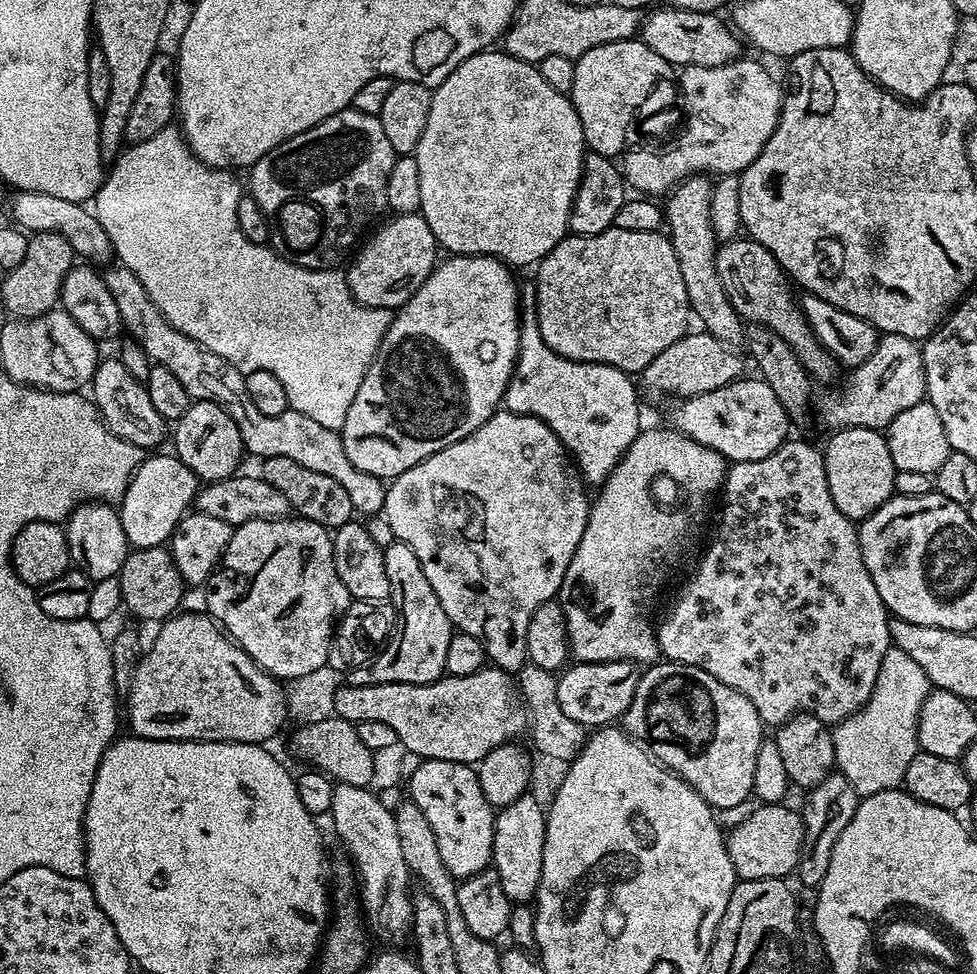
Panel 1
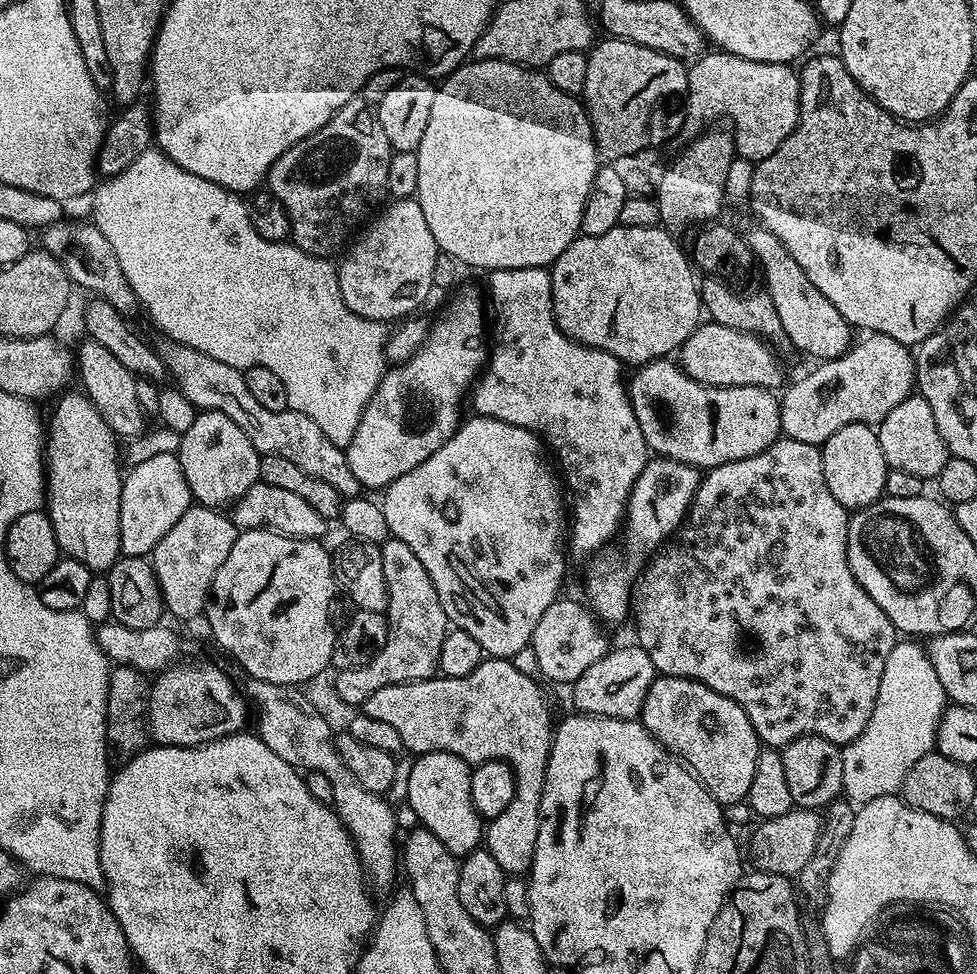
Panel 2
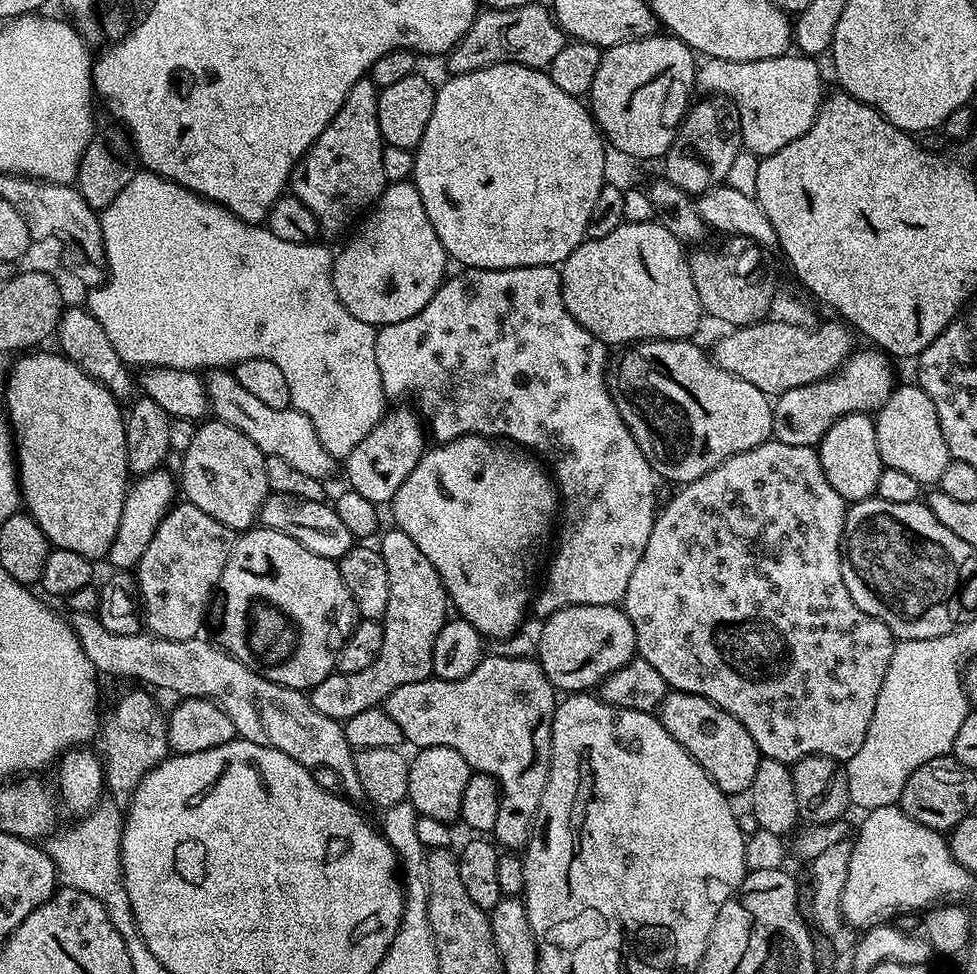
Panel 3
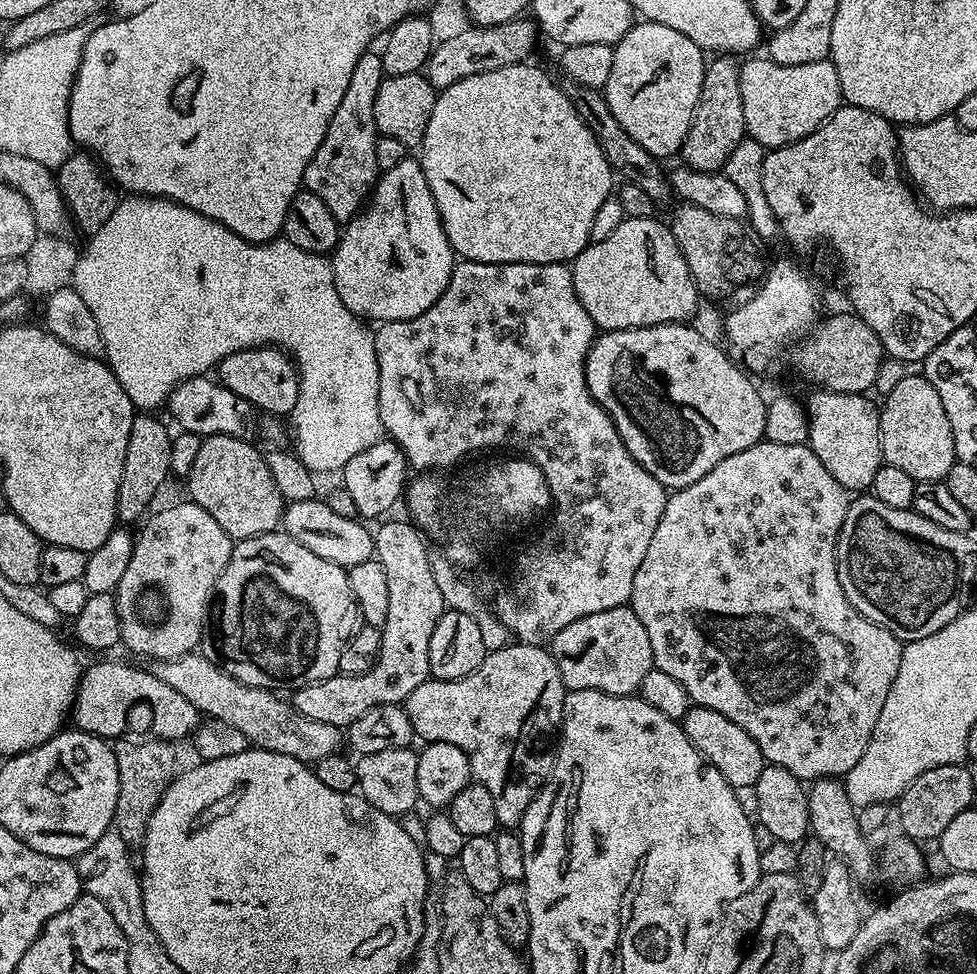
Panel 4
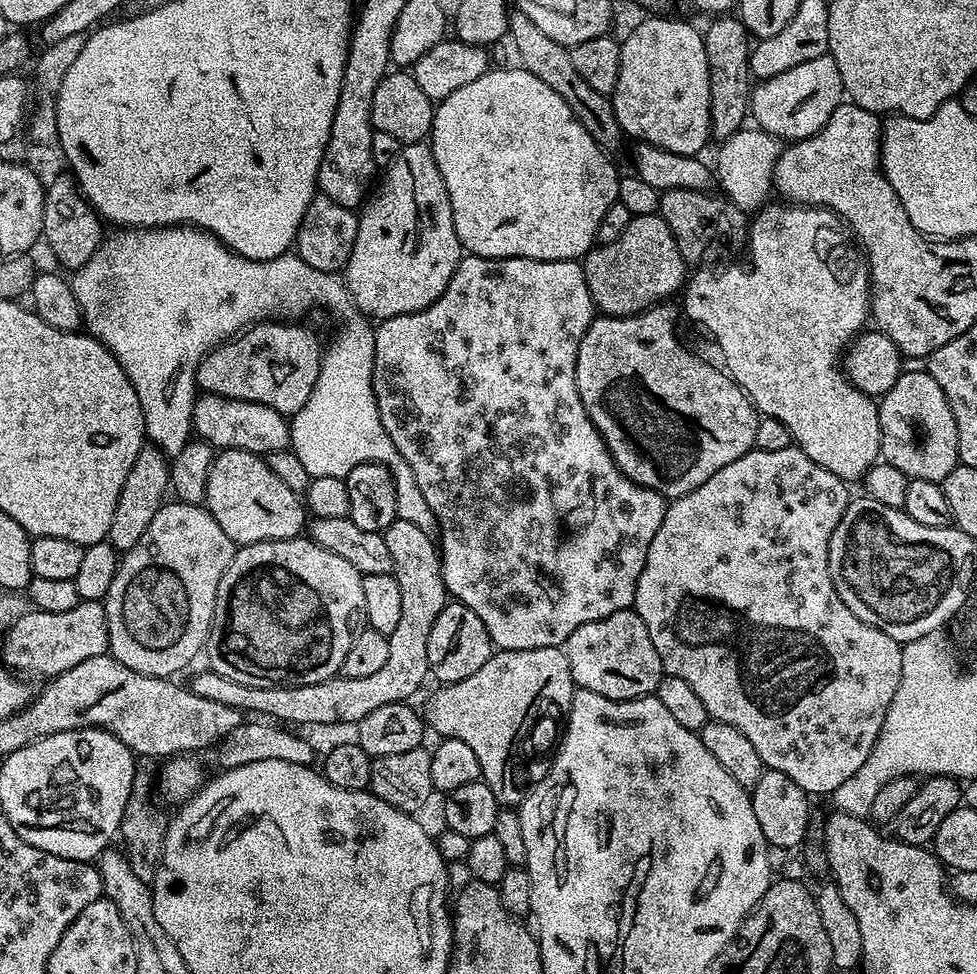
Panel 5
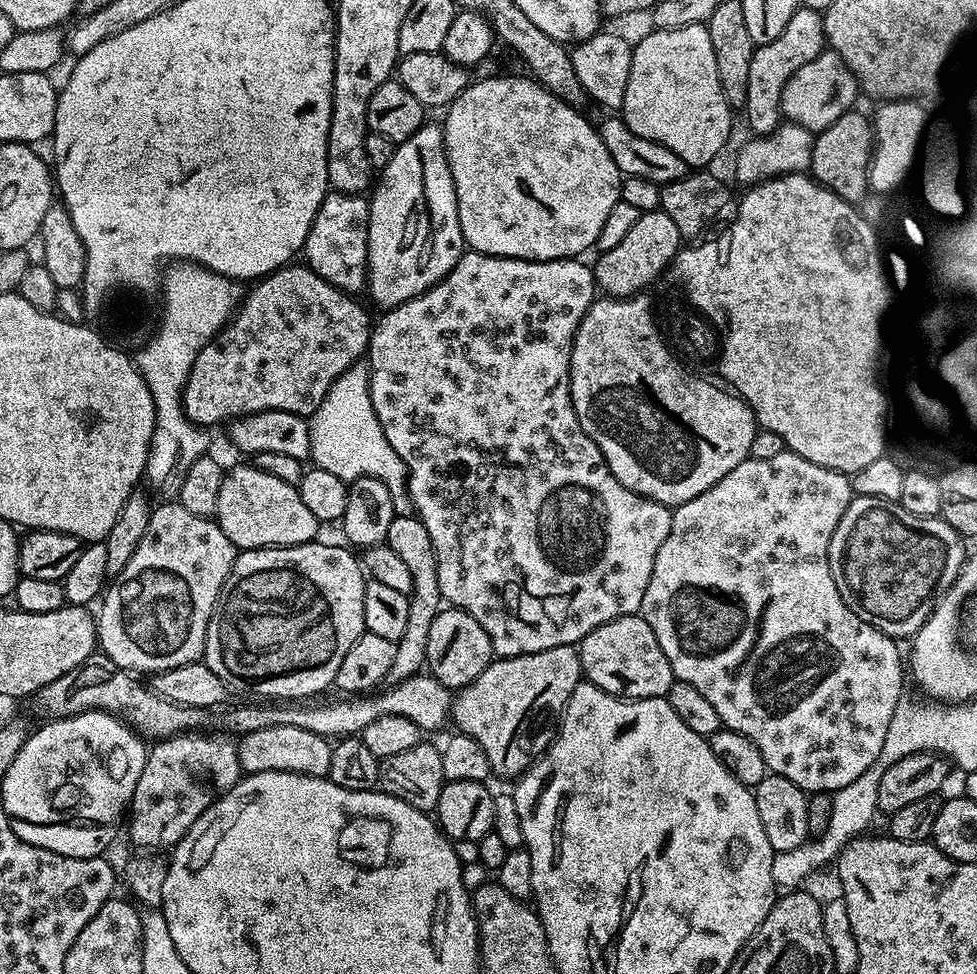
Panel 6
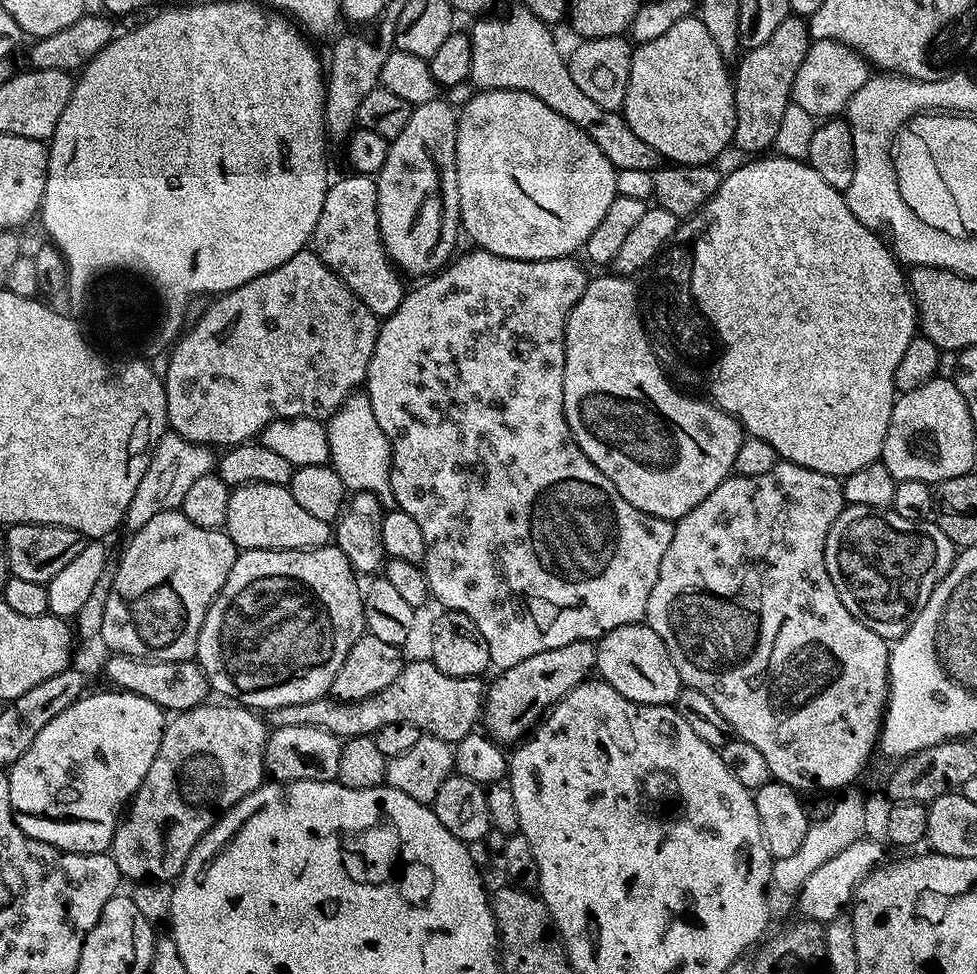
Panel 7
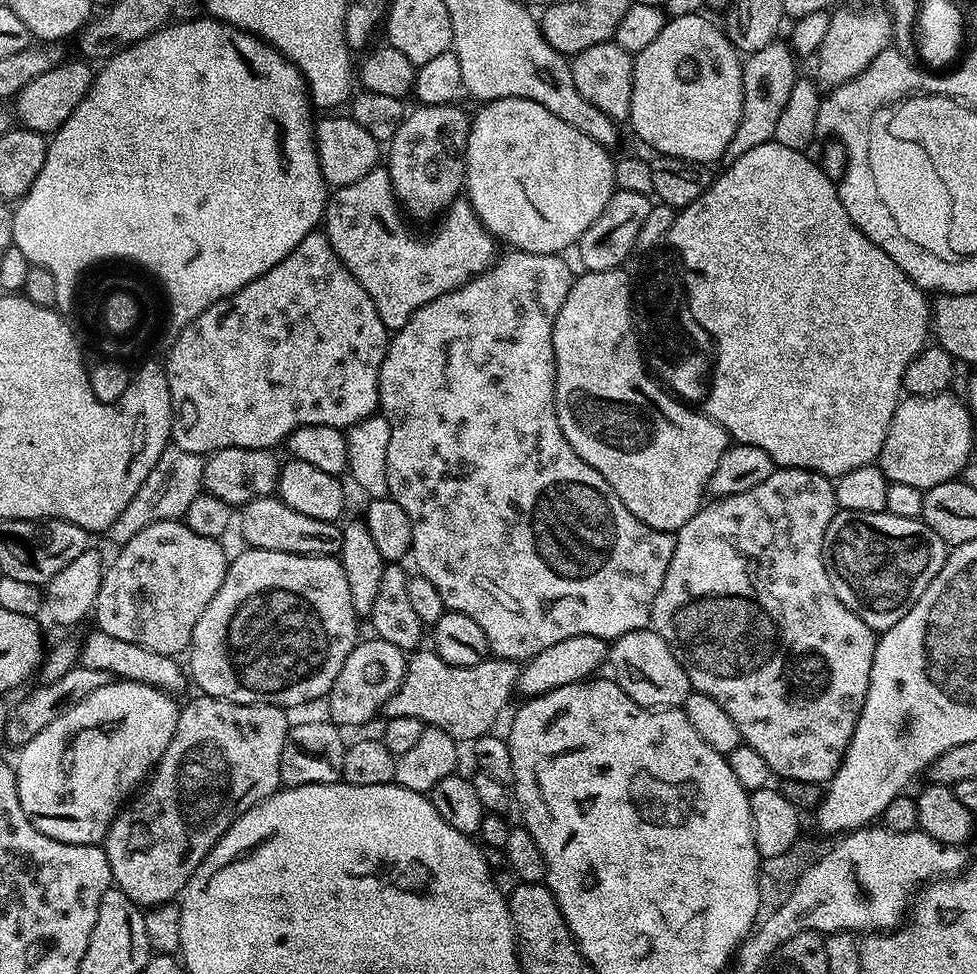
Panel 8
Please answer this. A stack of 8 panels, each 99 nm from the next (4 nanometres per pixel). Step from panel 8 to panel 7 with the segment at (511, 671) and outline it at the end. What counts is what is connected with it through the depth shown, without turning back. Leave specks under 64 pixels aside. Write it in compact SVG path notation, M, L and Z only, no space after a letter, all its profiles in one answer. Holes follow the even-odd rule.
M409 659L398 678L394 678L386 690L370 694L370 698L354 702L325 698L298 702L294 706L278 706L267 709L266 720L272 728L314 726L341 738L372 736L382 730L382 726L390 726L394 722L410 722L410 726L418 726L423 735L442 738L454 746L481 723L485 695L486 684L483 679L475 676L454 678L450 674L442 674L442 670L438 670L431 659Z

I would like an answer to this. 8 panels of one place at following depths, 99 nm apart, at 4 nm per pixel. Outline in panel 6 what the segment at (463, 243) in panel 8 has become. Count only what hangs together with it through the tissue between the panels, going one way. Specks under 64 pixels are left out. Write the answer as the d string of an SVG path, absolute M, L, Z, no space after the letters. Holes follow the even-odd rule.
M329 191L322 206L318 206L318 214L310 226L310 234L306 234L302 256L307 267L313 268L323 280L330 282L335 288L349 294L363 293L368 282L368 200L360 194L351 196L345 192Z

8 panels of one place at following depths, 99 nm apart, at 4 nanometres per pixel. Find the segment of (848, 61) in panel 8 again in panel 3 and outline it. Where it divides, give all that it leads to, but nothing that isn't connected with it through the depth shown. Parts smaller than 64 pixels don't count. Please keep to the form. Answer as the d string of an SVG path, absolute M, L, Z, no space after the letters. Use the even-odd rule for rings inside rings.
M792 55L765 60L708 58L696 70L696 88L702 90L701 93L727 96L735 102L744 127L744 148L761 158L802 138L816 120L826 96L824 76L816 65L819 63L810 56Z

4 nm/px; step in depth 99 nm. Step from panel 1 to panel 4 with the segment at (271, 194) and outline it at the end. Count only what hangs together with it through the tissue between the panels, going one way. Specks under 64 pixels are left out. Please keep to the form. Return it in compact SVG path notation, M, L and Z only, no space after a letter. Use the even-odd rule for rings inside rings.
M369 50L358 58L354 65L354 74L350 74L350 86L346 86L346 94L342 94L342 102L338 102L338 110L334 110L334 118L326 130L326 138L322 138L322 146L310 158L310 166L306 166L303 187L307 191L318 194L326 206L330 206L330 214L341 222L352 220L356 213L363 209L377 179L380 167L378 158L374 158L374 146L376 145L376 123L374 122L374 98L378 98L378 86L384 81L384 67L379 51Z

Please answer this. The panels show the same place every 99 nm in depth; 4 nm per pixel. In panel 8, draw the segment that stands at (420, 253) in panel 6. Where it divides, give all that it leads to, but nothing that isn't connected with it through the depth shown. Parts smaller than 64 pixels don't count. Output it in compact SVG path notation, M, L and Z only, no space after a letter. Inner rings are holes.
M453 102L416 106L405 115L402 126L398 126L398 134L394 134L387 145L386 167L392 188L401 209L413 221L439 217L464 188L464 151L470 116L458 105Z

